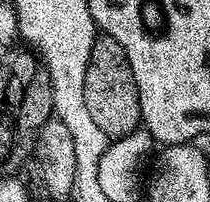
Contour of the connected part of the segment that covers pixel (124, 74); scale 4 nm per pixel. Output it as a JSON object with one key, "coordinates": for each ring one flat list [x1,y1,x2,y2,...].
{"coordinates":[[98,36,93,41,83,76,83,100,87,100,87,112,91,112,91,120,95,120,95,124,99,124,99,128,103,128,111,140,127,136,141,126,137,76,131,72,131,64,123,48,119,48,113,38]]}

